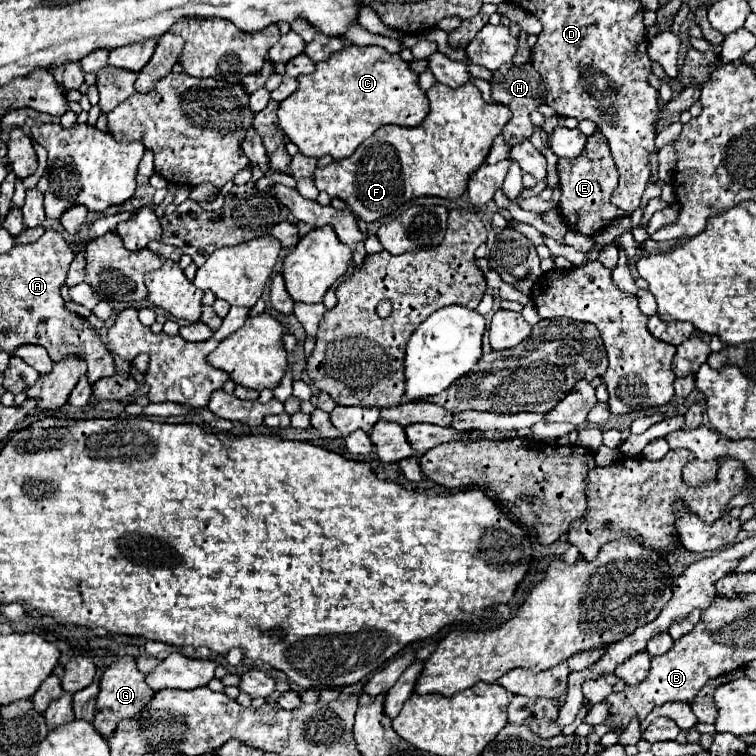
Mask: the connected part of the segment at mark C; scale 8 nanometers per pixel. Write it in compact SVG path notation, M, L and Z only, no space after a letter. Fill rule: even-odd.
M347 46L339 56L331 56L325 62L319 62L313 74L299 76L299 88L287 100L279 104L277 116L279 126L289 136L289 140L299 148L301 154L321 158L331 156L335 160L347 158L355 148L369 138L383 124L397 126L417 126L429 112L429 100L425 92L417 86L417 74L411 72L409 64L401 60L399 54L391 54L381 46Z

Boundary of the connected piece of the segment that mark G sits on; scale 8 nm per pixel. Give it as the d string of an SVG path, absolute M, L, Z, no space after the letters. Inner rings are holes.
M123 656L115 664L111 664L103 672L99 686L101 686L101 692L99 692L97 704L95 704L93 726L99 730L99 734L103 738L111 738L115 734L115 726L119 726L119 722L125 718L137 716L147 706L147 700L151 700L151 696L153 696L153 690L147 686L145 674L137 668L137 662L133 656Z

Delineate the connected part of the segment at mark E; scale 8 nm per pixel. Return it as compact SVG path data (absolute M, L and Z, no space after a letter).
M595 130L595 134L587 138L587 148L583 148L583 152L575 160L559 158L557 170L559 170L559 180L561 180L559 210L565 216L569 230L591 236L603 230L607 222L625 216L625 212L619 212L619 208L615 208L609 200L617 184L617 168L607 148L607 138L599 130Z

